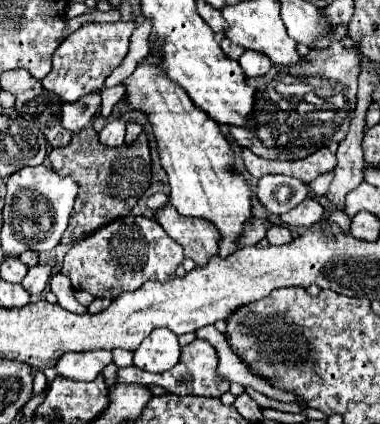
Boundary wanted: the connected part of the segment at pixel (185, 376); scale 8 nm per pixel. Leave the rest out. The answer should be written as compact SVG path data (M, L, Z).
M197 338L191 344L187 344L187 346L181 348L181 358L179 358L177 366L171 368L169 372L163 372L163 374L147 374L147 372L137 370L135 366L131 366L131 368L119 368L117 374L119 374L119 380L121 382L145 384L145 386L157 384L157 386L165 388L169 394L177 394L177 396L189 396L191 394L191 396L221 398L225 392L229 392L229 384L231 382L217 372L217 364L219 364L217 350L207 340L199 340Z

